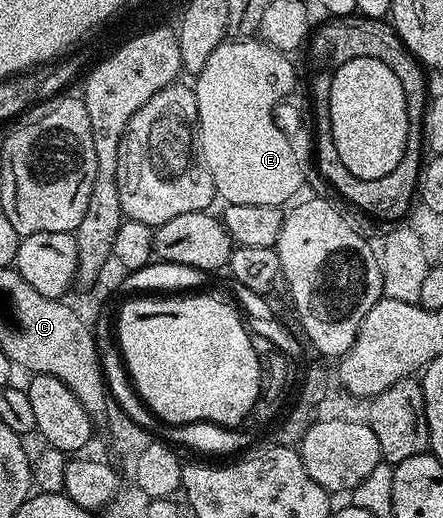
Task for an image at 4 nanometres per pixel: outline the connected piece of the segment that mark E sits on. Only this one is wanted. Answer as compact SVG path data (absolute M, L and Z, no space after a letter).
M230 37L216 49L212 49L212 55L204 65L204 69L197 72L192 90L196 97L196 109L198 110L198 126L196 128L196 143L200 148L201 162L205 163L208 173L214 182L214 190L223 204L229 205L268 205L269 207L281 208L288 201L300 183L304 181L308 168L312 163L312 143L308 136L312 131L312 111L308 106L308 95L304 90L304 83L298 80L298 71L290 64L289 54L277 51L263 43L258 37Z

